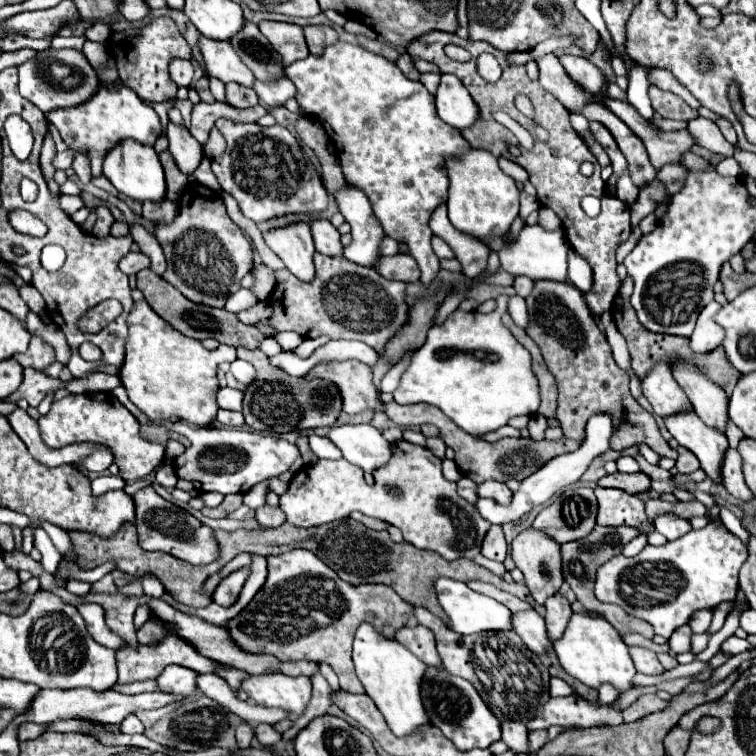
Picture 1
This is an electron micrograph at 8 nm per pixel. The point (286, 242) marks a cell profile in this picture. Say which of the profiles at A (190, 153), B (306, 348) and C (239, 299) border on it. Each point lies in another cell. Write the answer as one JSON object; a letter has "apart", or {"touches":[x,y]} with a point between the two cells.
{"A":"apart","B":"apart","C":"apart"}

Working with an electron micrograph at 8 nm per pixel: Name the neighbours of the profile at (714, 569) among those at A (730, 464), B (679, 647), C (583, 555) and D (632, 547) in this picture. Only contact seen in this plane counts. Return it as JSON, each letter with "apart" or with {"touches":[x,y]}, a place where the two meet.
{"A":"apart","B":{"touches":[676,629]},"C":{"touches":[616,604]},"D":{"touches":[636,554]}}

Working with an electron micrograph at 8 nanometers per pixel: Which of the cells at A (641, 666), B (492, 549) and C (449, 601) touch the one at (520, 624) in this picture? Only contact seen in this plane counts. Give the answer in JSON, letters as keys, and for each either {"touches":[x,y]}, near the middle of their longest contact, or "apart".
{"A":"apart","B":"apart","C":{"touches":[510,620]}}

